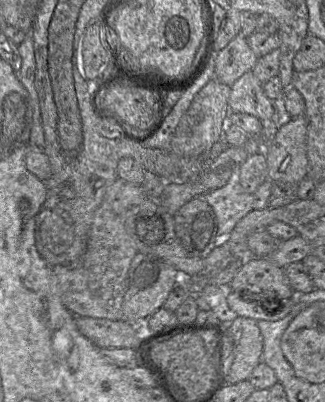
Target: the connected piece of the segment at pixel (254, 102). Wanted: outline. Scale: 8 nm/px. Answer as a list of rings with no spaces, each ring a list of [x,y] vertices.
[[[252,71],[244,73],[231,85],[230,111],[250,114],[262,122],[273,121],[276,118],[277,102],[266,96],[263,85]]]

